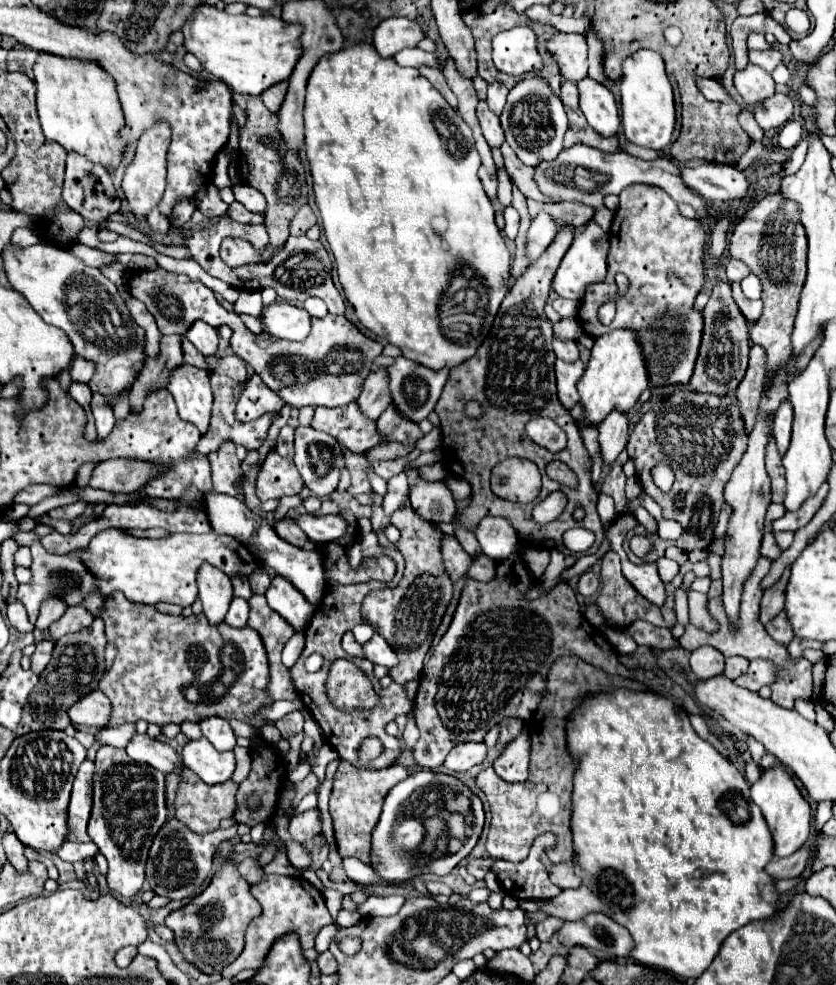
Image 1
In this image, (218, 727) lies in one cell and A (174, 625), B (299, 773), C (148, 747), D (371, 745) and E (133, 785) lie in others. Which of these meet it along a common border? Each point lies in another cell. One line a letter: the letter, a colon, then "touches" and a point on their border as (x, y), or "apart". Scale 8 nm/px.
A: touches (213, 716)
B: apart
C: apart
D: apart
E: apart

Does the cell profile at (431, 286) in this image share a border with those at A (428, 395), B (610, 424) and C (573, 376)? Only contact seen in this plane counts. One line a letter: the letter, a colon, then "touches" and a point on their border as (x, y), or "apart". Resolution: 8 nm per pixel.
A: touches (423, 366)
B: apart
C: apart

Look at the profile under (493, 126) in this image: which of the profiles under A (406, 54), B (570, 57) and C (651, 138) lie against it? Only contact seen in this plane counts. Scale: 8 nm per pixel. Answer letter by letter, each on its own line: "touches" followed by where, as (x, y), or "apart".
A: apart
B: apart
C: apart

